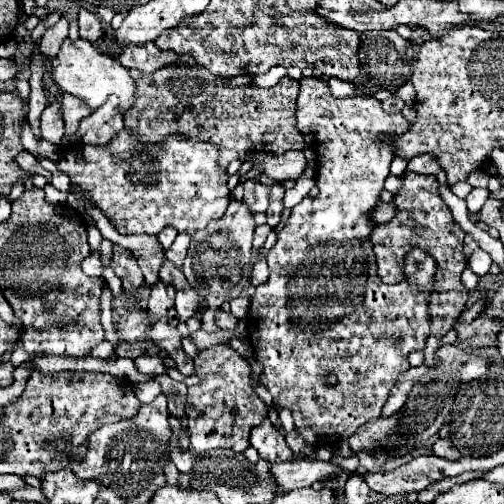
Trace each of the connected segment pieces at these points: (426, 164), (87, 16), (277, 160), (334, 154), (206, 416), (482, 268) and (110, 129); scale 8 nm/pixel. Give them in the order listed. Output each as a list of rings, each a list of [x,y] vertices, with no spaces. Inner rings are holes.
[[[421,154],[409,160],[409,170],[417,172],[417,174],[425,174],[425,176],[435,176],[441,184],[445,184],[445,170],[439,168],[439,162],[433,154]]]
[[[81,8],[79,10],[79,36],[89,42],[95,42],[101,38],[101,34],[103,34],[103,30],[101,30],[99,18],[93,12]]]
[[[291,150],[281,156],[271,154],[271,152],[261,152],[261,154],[255,154],[253,164],[255,162],[261,162],[265,166],[265,174],[277,182],[299,178],[307,166],[307,158],[303,150]]]
[[[301,78],[299,80],[301,84],[301,92],[299,92],[299,98],[297,98],[297,128],[303,132],[303,134],[309,134],[309,130],[315,130],[315,152],[317,152],[317,188],[319,188],[319,196],[317,198],[305,198],[303,202],[299,202],[295,208],[291,208],[291,216],[287,218],[283,230],[279,232],[277,236],[277,242],[275,246],[269,250],[267,254],[267,264],[269,264],[269,270],[271,270],[271,276],[265,284],[257,286],[255,290],[255,296],[251,300],[251,306],[249,306],[249,316],[247,316],[247,338],[249,338],[249,346],[257,358],[257,362],[263,366],[263,374],[261,374],[261,382],[267,386],[267,390],[271,392],[273,396],[273,402],[275,406],[281,406],[281,408],[289,408],[293,412],[293,418],[295,418],[295,430],[307,440],[307,444],[337,444],[345,438],[349,438],[359,426],[363,426],[365,422],[373,420],[373,418],[379,418],[381,414],[381,408],[383,404],[387,402],[389,398],[389,392],[397,380],[399,374],[407,372],[411,366],[409,366],[409,354],[413,350],[423,350],[425,348],[425,340],[429,338],[431,330],[429,330],[429,312],[427,312],[427,306],[429,306],[429,290],[431,290],[431,284],[433,284],[433,274],[437,270],[437,264],[431,256],[425,256],[423,252],[419,252],[417,248],[413,248],[405,260],[405,274],[407,278],[395,286],[389,286],[385,284],[379,276],[377,276],[377,266],[375,266],[375,254],[373,254],[373,246],[369,242],[369,232],[373,230],[373,222],[369,220],[369,212],[375,204],[379,204],[379,192],[383,190],[383,182],[385,178],[389,176],[389,164],[393,160],[393,148],[389,146],[391,140],[395,136],[401,136],[405,130],[409,130],[409,122],[407,118],[403,118],[403,114],[389,114],[381,108],[381,102],[375,100],[375,98],[363,98],[363,96],[349,96],[349,98],[335,98],[331,92],[329,92],[329,84],[327,80],[323,78]],[[309,292],[327,292],[327,296],[319,298],[319,300],[311,300],[307,298]],[[329,374],[335,374],[339,384],[335,388],[327,388],[325,384],[325,378]]]
[[[215,344],[205,348],[195,358],[195,370],[201,384],[189,386],[187,394],[187,422],[189,422],[189,451],[203,454],[213,448],[231,448],[235,452],[245,452],[249,444],[249,432],[261,420],[269,416],[269,406],[253,392],[249,384],[249,364],[233,348],[225,344]]]
[[[475,248],[475,250],[473,250],[473,254],[471,254],[471,258],[469,258],[469,268],[471,268],[475,274],[485,276],[485,274],[489,272],[491,262],[493,262],[493,260],[491,260],[491,256],[489,256],[485,250]]]
[[[105,102],[99,106],[91,116],[87,116],[75,138],[83,144],[107,144],[119,130],[123,128],[123,112],[119,110],[119,104]]]

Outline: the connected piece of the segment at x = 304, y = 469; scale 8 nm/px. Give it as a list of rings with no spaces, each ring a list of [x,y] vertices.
[[[319,460],[279,462],[279,464],[271,464],[269,472],[277,484],[277,494],[295,488],[309,488],[313,482],[323,480],[325,476],[341,474],[341,470],[333,462],[319,462]]]

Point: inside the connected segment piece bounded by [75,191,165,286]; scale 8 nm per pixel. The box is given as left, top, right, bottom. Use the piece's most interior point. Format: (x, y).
(149, 253)

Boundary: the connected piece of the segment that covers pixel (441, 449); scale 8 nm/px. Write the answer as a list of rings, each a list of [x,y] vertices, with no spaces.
[[[439,438],[435,444],[433,444],[433,454],[435,456],[441,456],[441,458],[447,458],[447,460],[459,460],[461,454],[459,450],[453,446],[453,442],[449,438]]]

